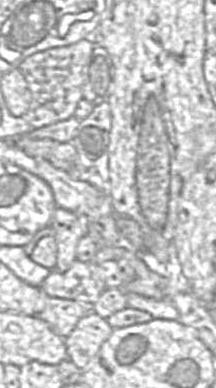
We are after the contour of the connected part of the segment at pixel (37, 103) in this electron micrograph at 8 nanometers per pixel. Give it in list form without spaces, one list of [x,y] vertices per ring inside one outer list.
[[[82,39],[74,44],[62,47],[54,47],[42,52],[37,52],[27,57],[19,66],[32,94],[32,100],[28,111],[21,117],[25,118],[32,126],[38,129],[44,126],[66,120],[74,115],[78,102],[83,98],[84,67],[92,53],[93,44]]]

